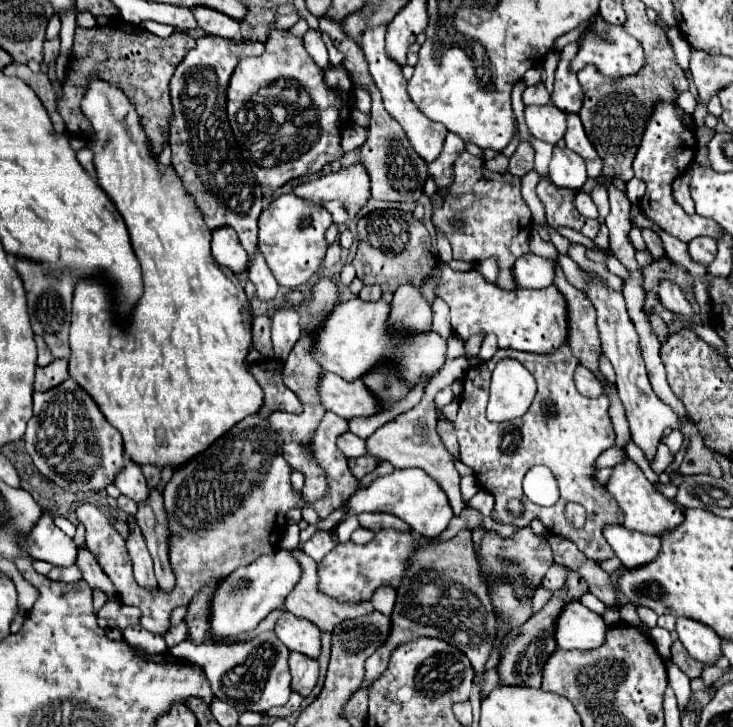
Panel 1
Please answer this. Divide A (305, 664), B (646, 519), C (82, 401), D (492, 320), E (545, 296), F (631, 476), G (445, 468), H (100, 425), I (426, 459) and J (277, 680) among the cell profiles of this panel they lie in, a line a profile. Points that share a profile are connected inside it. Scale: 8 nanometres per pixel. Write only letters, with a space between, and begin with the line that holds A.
A
B F
C H
D E
G I
J

